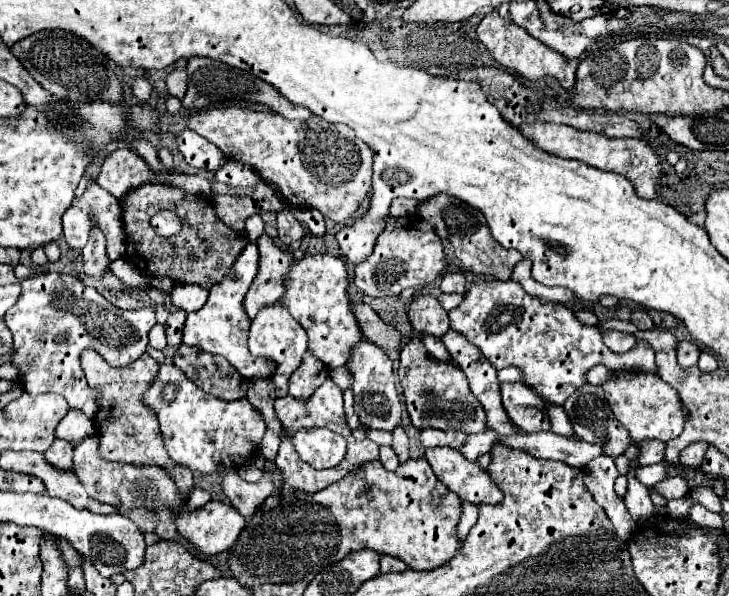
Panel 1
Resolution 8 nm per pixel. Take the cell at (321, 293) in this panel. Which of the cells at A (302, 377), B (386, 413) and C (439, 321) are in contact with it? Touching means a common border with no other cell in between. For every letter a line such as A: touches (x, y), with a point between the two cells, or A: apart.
A: touches (318, 358)
B: touches (353, 349)
C: apart

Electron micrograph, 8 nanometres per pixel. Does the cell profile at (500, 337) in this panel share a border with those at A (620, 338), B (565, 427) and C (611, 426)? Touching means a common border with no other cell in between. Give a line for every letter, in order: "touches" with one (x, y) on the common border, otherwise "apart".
A: touches (612, 350)
B: touches (553, 402)
C: touches (573, 393)

